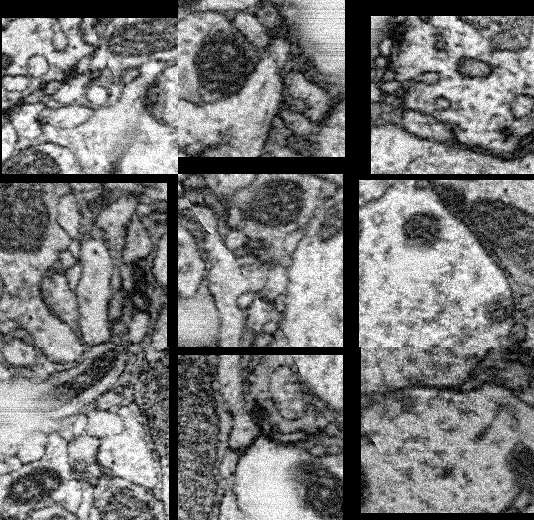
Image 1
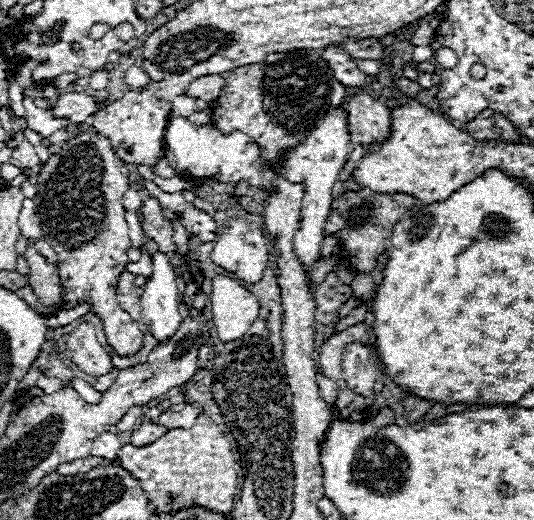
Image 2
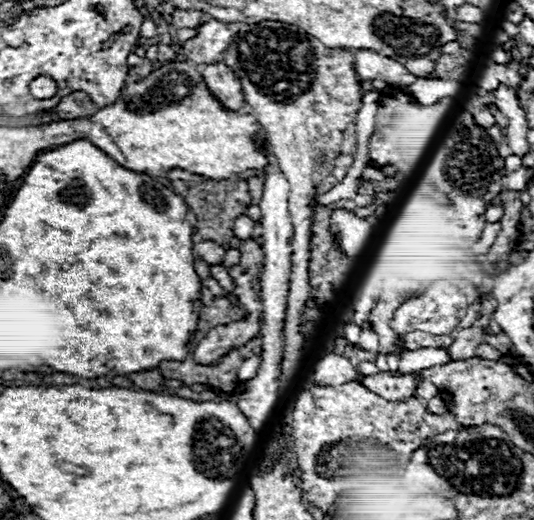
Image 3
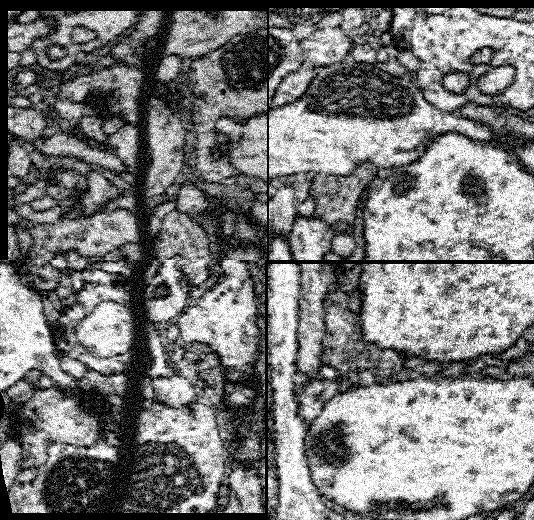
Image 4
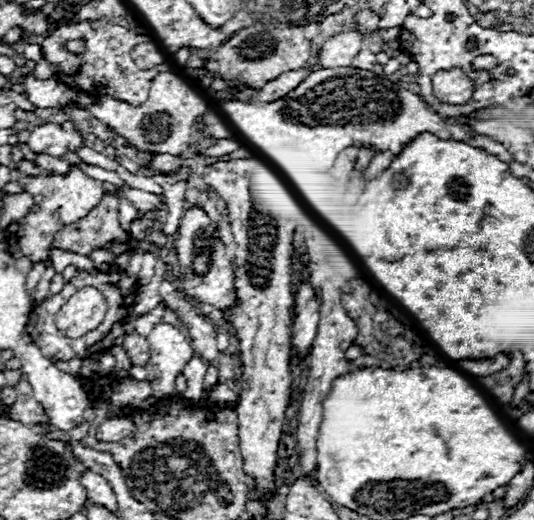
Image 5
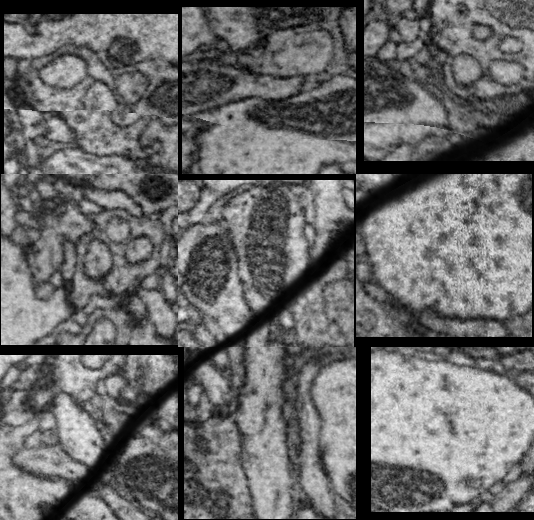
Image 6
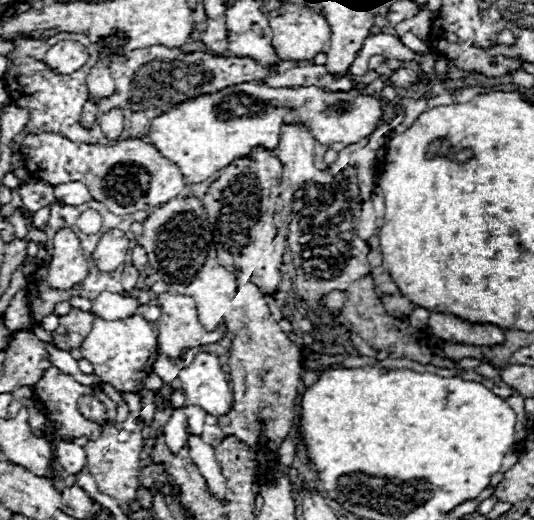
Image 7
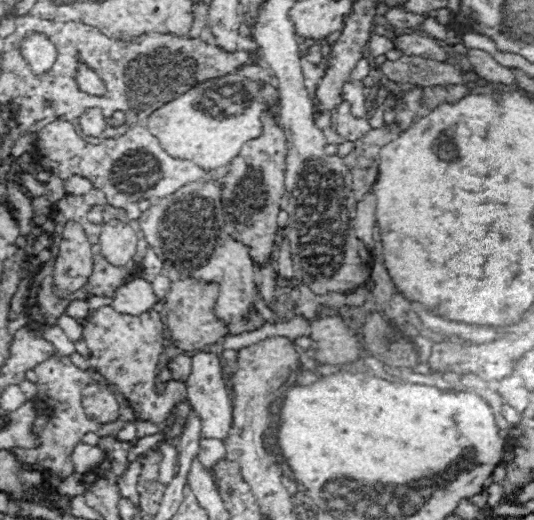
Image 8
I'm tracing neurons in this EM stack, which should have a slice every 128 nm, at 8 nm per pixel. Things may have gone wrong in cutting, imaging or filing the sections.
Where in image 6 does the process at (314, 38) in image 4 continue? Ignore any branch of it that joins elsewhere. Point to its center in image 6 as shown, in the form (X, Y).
(368, 42)

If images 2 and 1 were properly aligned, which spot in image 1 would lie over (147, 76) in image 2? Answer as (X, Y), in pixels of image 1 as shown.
(108, 96)

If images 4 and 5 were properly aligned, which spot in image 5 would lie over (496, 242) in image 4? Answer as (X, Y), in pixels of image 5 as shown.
(484, 249)

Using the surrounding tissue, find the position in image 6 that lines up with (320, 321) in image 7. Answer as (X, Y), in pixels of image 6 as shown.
(307, 318)

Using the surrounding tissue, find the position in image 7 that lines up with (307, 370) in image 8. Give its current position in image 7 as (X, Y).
(314, 362)

